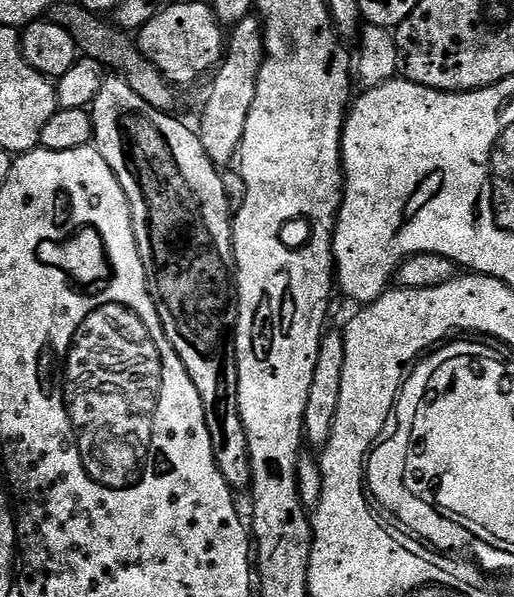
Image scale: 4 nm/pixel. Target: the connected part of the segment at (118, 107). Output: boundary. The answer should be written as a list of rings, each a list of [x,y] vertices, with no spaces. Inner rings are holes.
[[[114,75],[104,81],[99,93],[93,99],[92,116],[94,118],[93,144],[100,151],[100,155],[104,155],[108,167],[112,167],[112,171],[116,175],[116,179],[130,204],[130,218],[132,219],[132,227],[136,235],[136,247],[140,251],[140,259],[144,263],[146,285],[150,288],[154,306],[160,315],[160,323],[168,335],[168,343],[172,343],[172,347],[176,351],[176,355],[184,363],[192,383],[196,383],[196,391],[200,391],[200,403],[204,407],[204,419],[208,423],[208,435],[212,439],[212,451],[216,459],[216,467],[220,471],[220,475],[224,475],[224,479],[231,489],[235,491],[241,491],[241,489],[249,490],[251,488],[252,467],[250,466],[248,439],[244,431],[244,423],[240,419],[240,407],[238,406],[238,355],[234,351],[234,335],[238,327],[238,306],[236,304],[236,277],[234,274],[232,204],[225,197],[219,166],[214,165],[212,159],[208,159],[197,132],[191,126],[189,129],[184,122],[177,121],[173,112],[157,109],[152,107],[152,103],[140,99],[140,95],[136,95],[136,91],[130,86],[130,82],[121,76]]]

